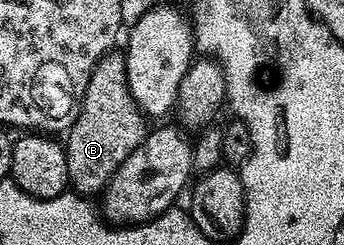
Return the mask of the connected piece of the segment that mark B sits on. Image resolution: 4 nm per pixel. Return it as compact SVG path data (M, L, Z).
M119 51L106 53L97 63L89 79L89 87L85 87L77 119L66 134L67 179L70 188L80 195L102 194L113 179L117 167L121 167L121 163L125 163L125 159L137 151L148 132L148 118L139 110L139 104L129 91L126 56Z

